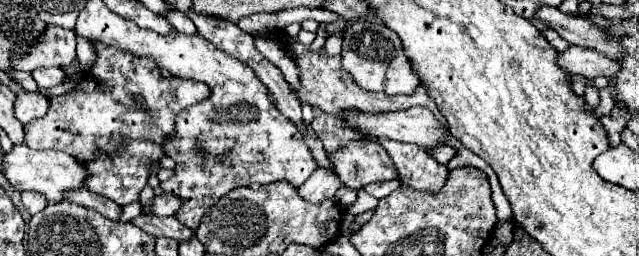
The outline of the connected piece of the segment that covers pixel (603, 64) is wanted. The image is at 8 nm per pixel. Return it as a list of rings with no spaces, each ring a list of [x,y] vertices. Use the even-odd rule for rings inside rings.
[[[568,47],[564,53],[558,53],[556,63],[570,75],[584,75],[588,79],[594,77],[612,77],[612,71],[616,71],[616,61],[608,59],[606,55],[600,55],[598,51],[584,51],[582,47]]]

